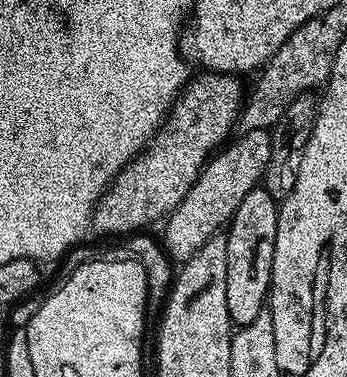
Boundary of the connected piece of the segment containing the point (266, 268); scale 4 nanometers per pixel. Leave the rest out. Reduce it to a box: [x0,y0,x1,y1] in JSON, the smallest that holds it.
[226,185,279,328]

